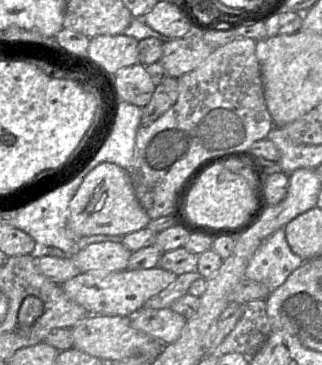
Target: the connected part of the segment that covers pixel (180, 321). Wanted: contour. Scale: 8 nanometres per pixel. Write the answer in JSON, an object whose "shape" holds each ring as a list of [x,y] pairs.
{"shape":[[[141,308],[129,316],[131,326],[164,344],[175,342],[187,319],[170,308]]]}

